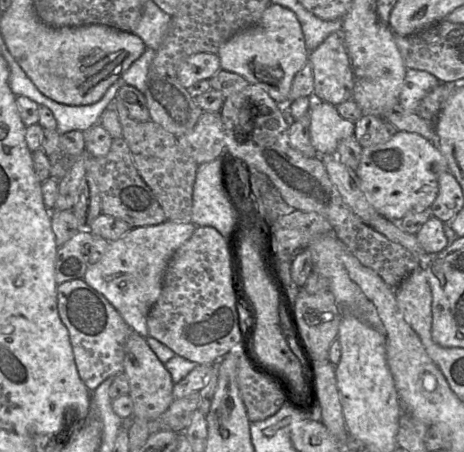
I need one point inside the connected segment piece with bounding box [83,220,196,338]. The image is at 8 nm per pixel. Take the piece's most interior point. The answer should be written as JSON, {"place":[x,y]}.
{"place":[130,275]}

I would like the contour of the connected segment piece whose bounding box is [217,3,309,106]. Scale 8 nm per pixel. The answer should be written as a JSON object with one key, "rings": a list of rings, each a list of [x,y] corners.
{"rings":[[[273,3],[256,24],[236,33],[222,44],[217,56],[222,70],[239,74],[250,84],[259,85],[281,106],[288,102],[296,73],[309,61],[309,51],[295,13]]]}

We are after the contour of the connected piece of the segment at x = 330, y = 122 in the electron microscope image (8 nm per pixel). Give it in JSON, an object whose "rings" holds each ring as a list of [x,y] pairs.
{"rings":[[[313,93],[310,101],[310,141],[318,155],[337,155],[341,140],[354,135],[355,123],[344,119],[336,106],[321,101]]]}

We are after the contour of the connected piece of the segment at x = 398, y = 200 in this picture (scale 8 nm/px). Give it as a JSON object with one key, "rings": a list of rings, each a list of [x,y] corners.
{"rings":[[[397,131],[385,143],[362,148],[360,164],[355,172],[362,191],[377,213],[398,222],[409,213],[430,210],[439,192],[439,178],[448,170],[446,158],[431,141],[416,133]]]}

